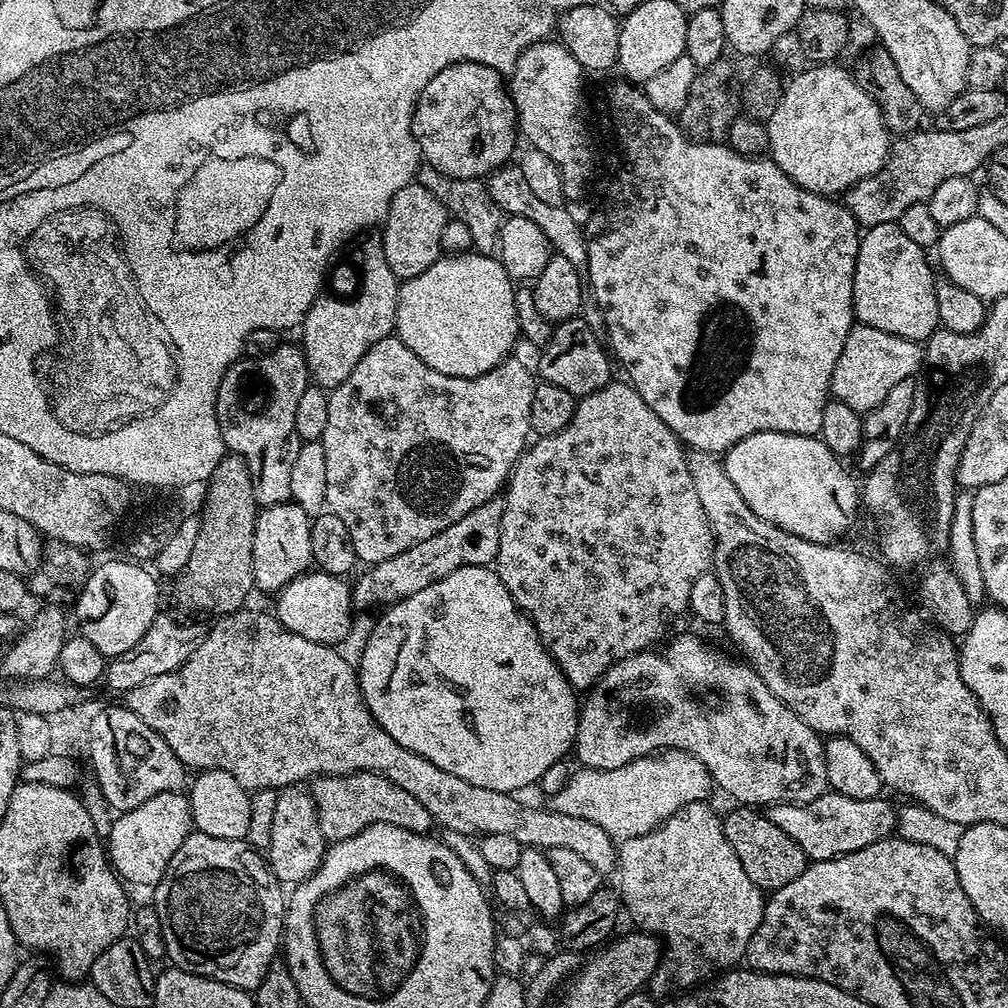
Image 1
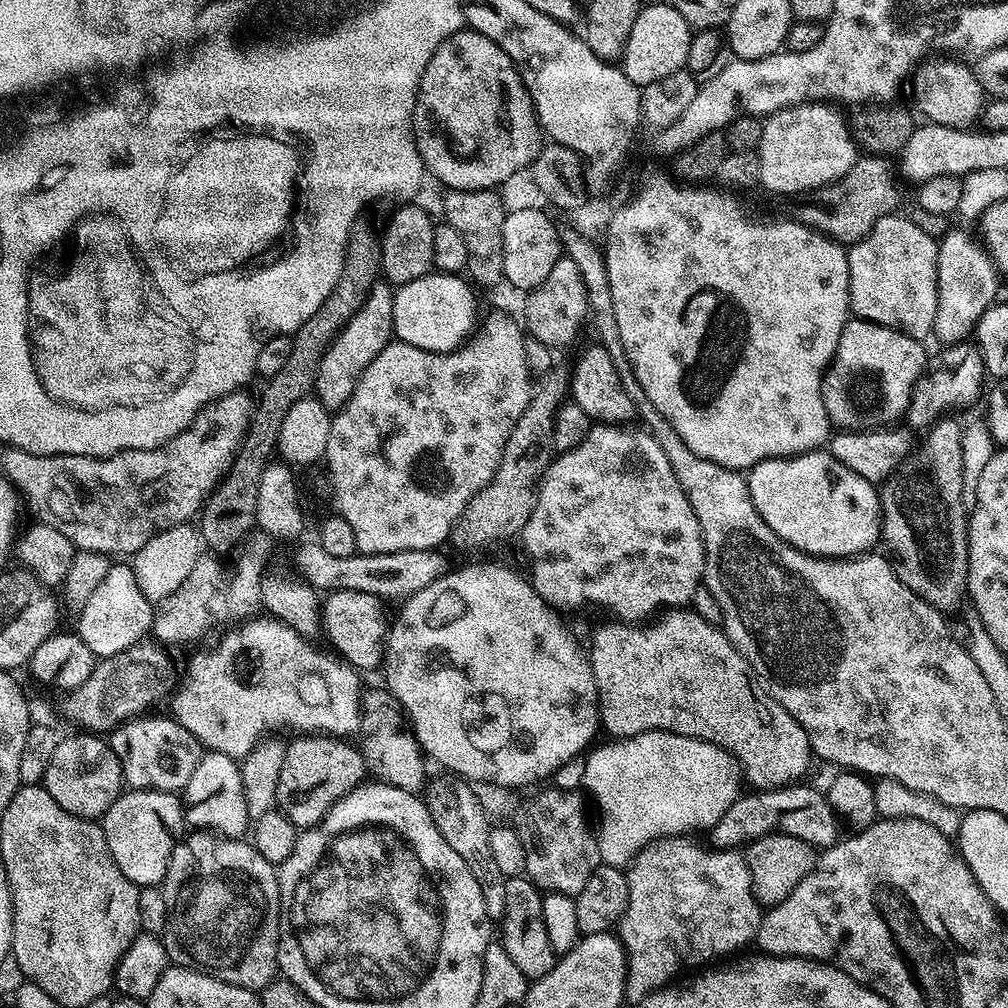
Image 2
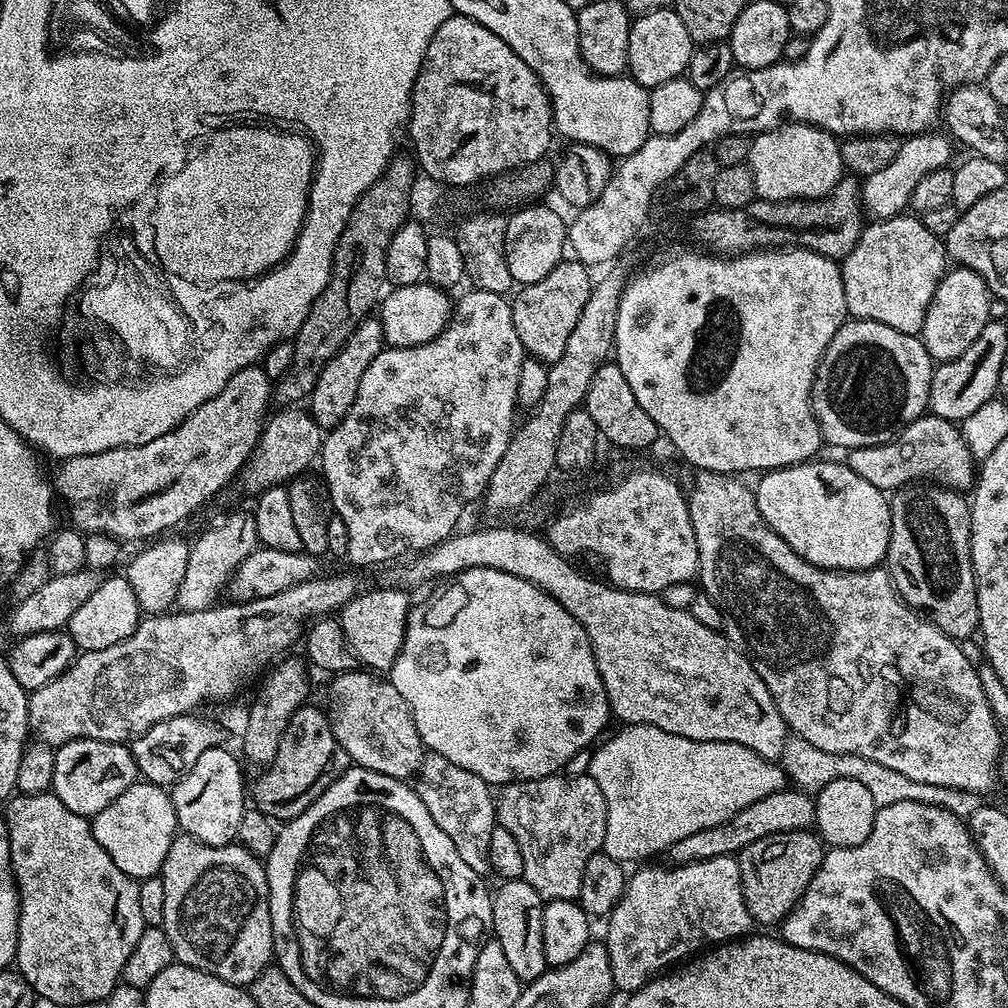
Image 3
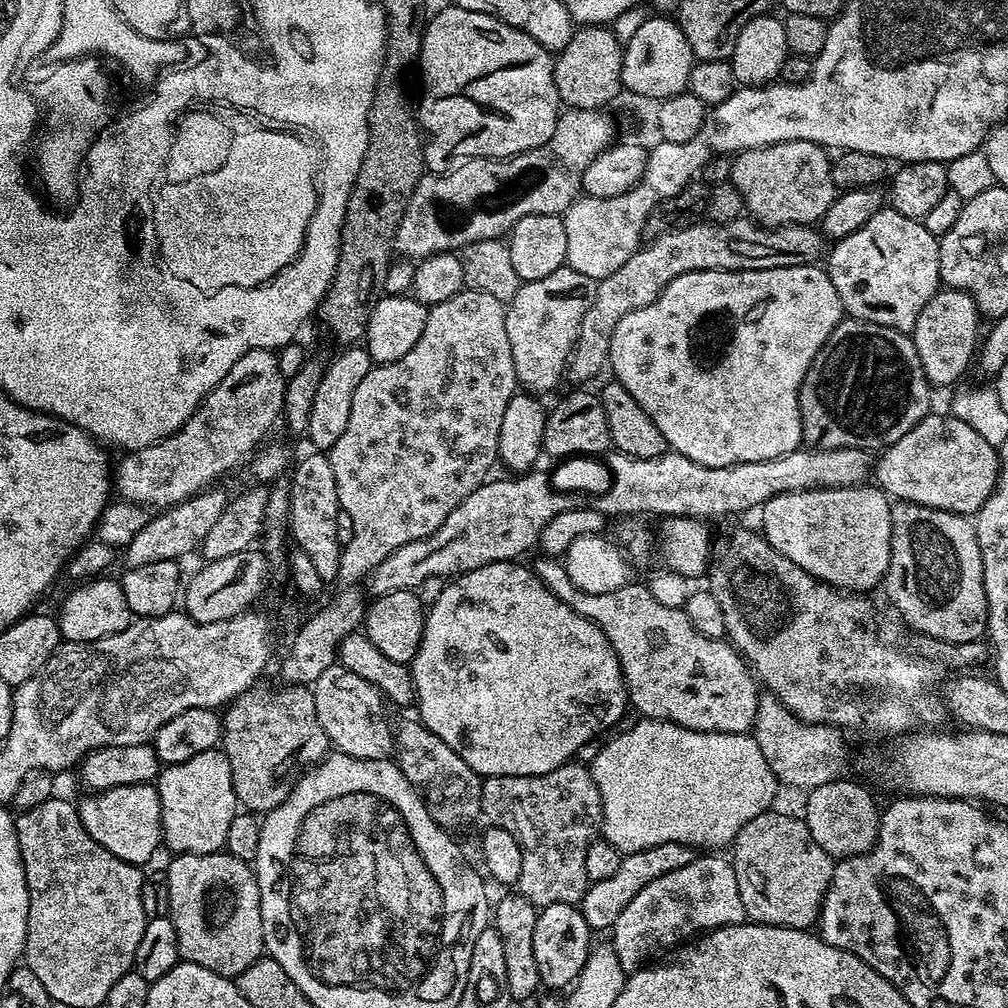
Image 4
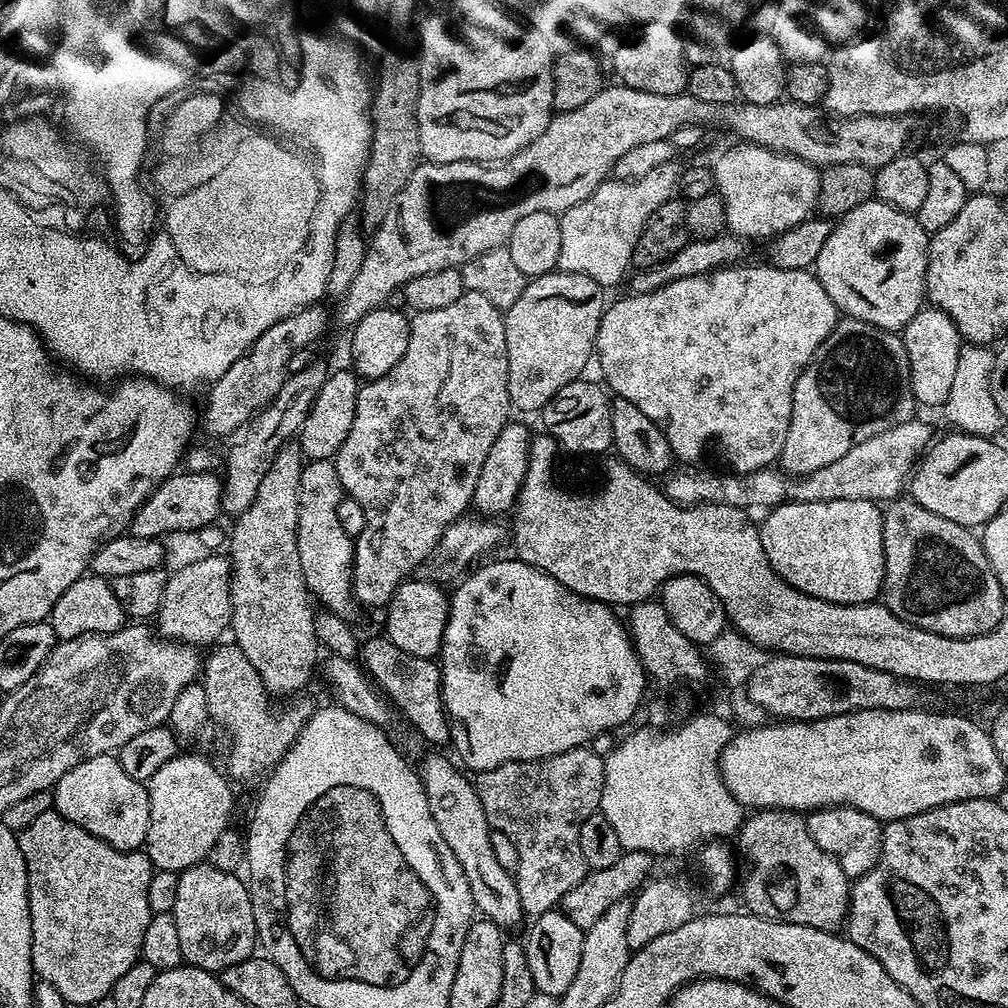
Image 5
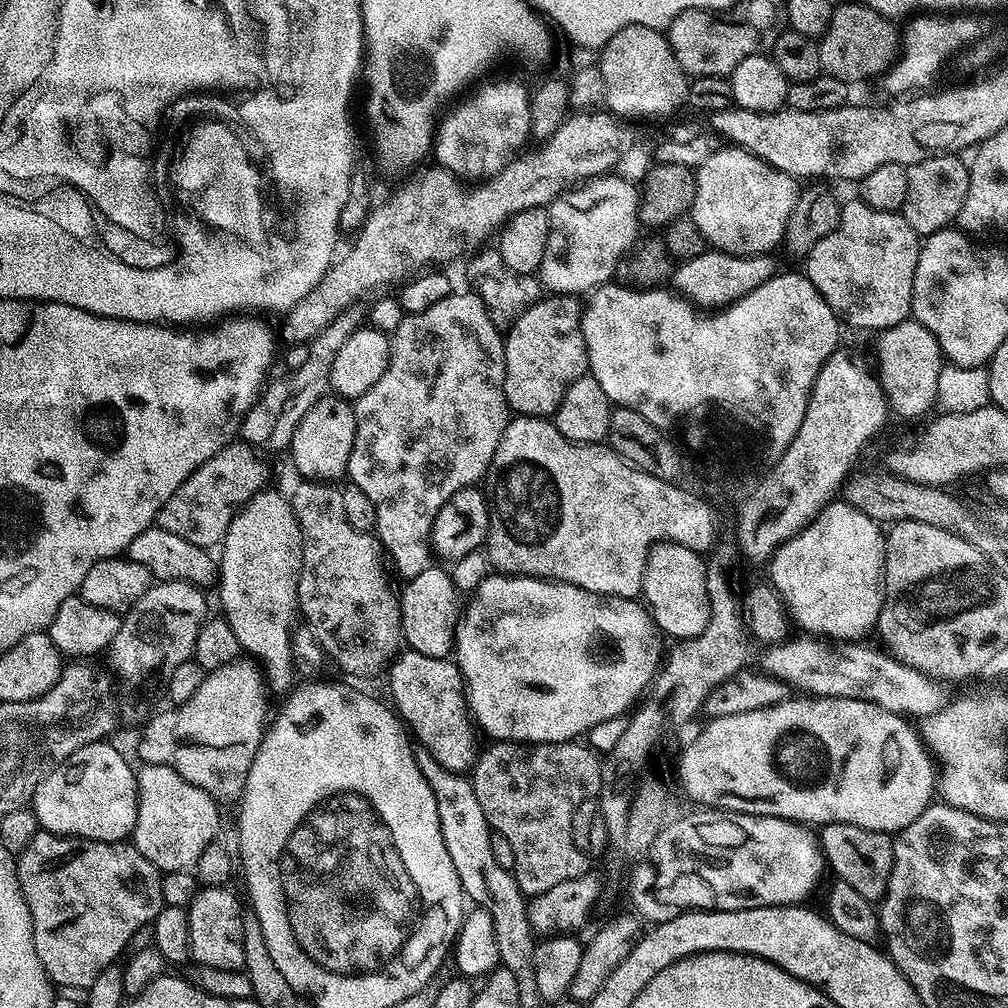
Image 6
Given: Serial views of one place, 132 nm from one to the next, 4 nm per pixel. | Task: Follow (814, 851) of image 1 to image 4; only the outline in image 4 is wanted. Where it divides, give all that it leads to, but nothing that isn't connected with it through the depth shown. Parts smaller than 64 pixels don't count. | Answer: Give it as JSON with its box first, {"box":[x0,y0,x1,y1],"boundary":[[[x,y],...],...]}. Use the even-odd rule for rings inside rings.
{"box":[578,842,698,930],"boundary":[[[662,842],[662,846],[650,846],[646,850],[629,852],[623,857],[618,870],[610,878],[602,882],[591,882],[588,885],[583,900],[578,907],[580,913],[586,918],[589,928],[593,930],[611,929],[612,923],[630,906],[630,901],[638,895],[642,886],[650,886],[654,878],[662,878],[662,874],[670,874],[670,870],[678,870],[682,866],[690,866],[690,862],[698,855],[697,849],[691,848],[689,844],[678,842]]]}

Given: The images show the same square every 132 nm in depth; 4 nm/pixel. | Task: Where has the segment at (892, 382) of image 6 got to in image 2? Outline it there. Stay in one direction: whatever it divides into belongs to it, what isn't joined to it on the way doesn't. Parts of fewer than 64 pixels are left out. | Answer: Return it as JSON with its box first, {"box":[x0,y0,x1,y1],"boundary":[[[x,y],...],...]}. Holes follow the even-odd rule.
{"box":[932,230,1001,344],"boundary":[[[949,230],[938,244],[938,298],[940,308],[932,327],[935,339],[944,344],[956,344],[973,333],[974,326],[982,314],[997,303],[996,291],[1001,277],[988,248],[968,232]]]}

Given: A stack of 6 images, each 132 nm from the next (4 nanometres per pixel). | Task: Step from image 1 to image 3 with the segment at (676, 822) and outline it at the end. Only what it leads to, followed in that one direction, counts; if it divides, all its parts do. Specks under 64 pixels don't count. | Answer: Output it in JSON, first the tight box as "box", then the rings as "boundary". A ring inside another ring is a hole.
{"box":[606,856,754,994],"boundary":[[[719,856],[693,864],[672,864],[668,868],[644,867],[648,866],[637,867],[640,869],[633,876],[631,873],[627,877],[624,896],[616,903],[606,920],[606,943],[612,983],[619,991],[621,988],[624,994],[637,992],[649,980],[695,957],[701,950],[741,939],[754,928],[752,915],[742,894],[740,861],[736,856]]]}

